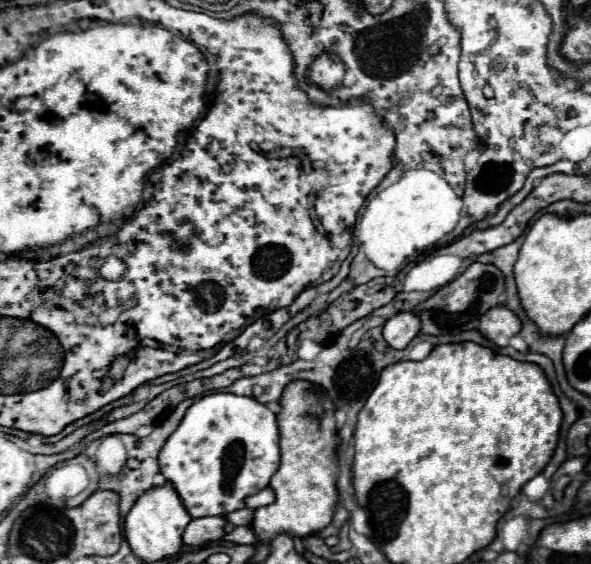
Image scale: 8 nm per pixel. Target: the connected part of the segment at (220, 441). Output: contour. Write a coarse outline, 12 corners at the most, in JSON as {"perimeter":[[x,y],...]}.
{"perimeter":[[208,394],[162,446],[192,518],[228,516],[280,466],[276,414]]}

